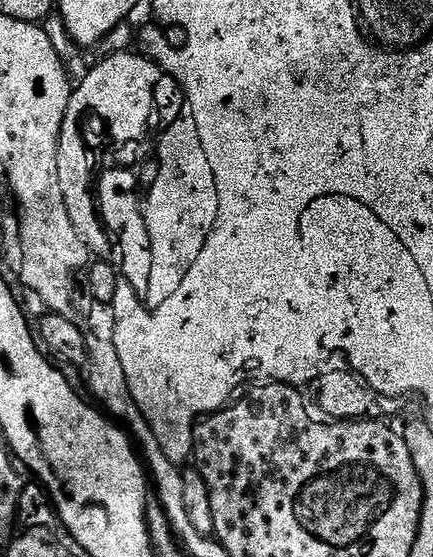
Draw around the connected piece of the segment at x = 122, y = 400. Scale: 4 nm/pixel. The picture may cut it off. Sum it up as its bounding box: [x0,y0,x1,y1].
[88,339,190,531]

